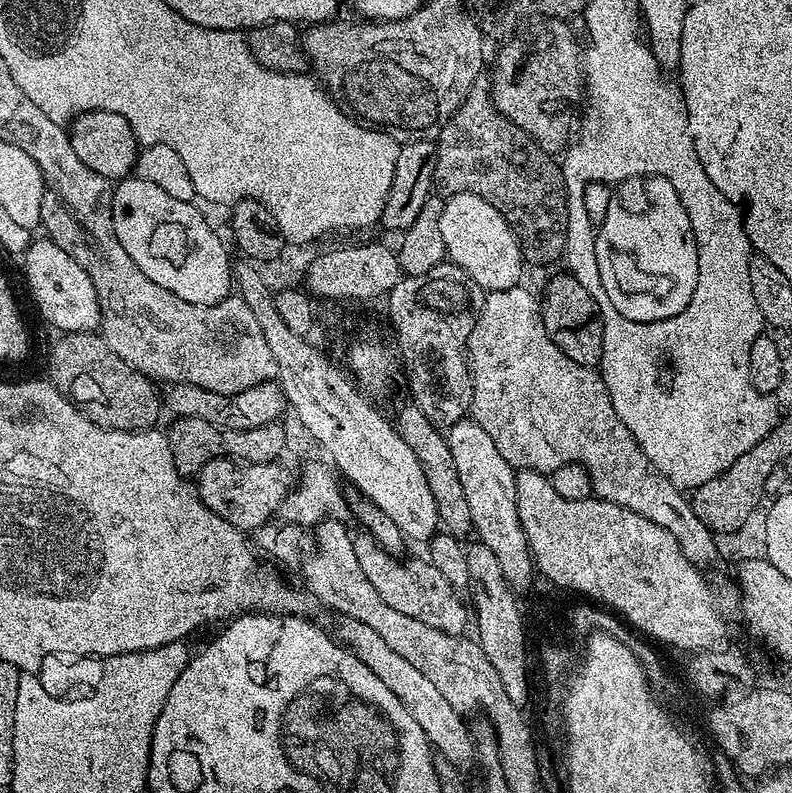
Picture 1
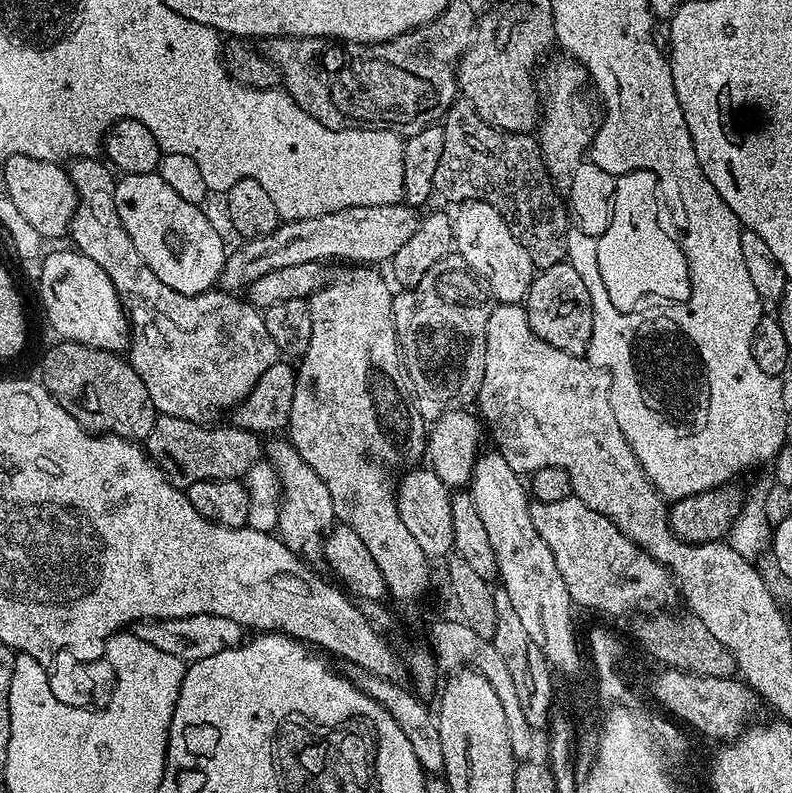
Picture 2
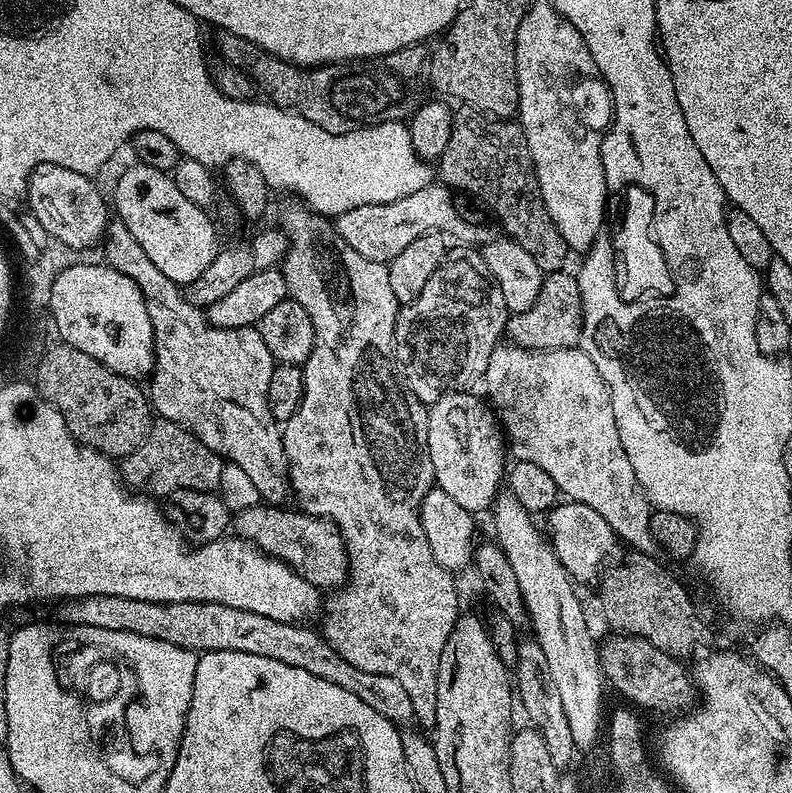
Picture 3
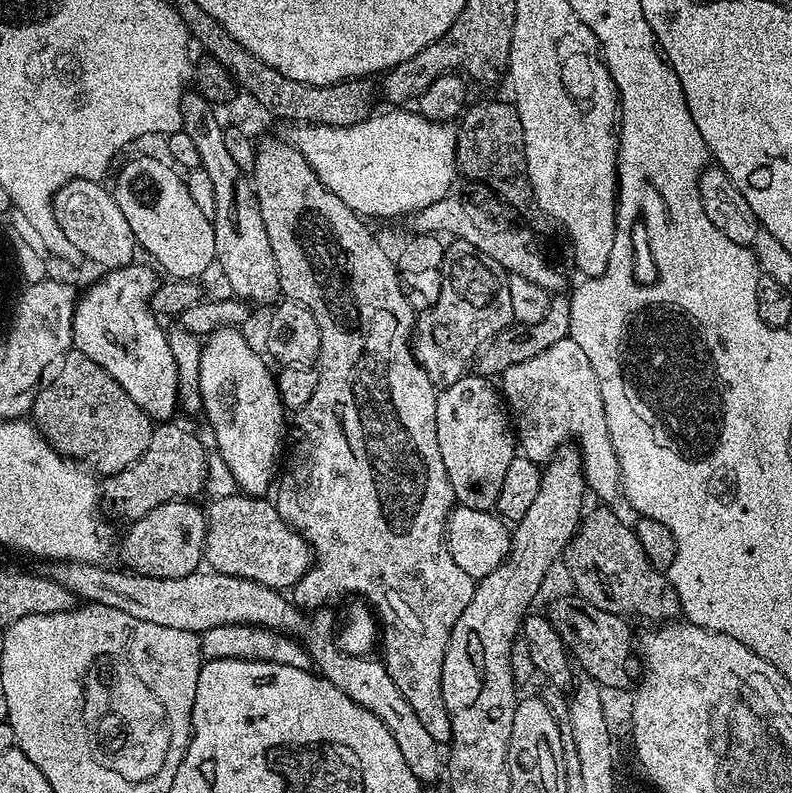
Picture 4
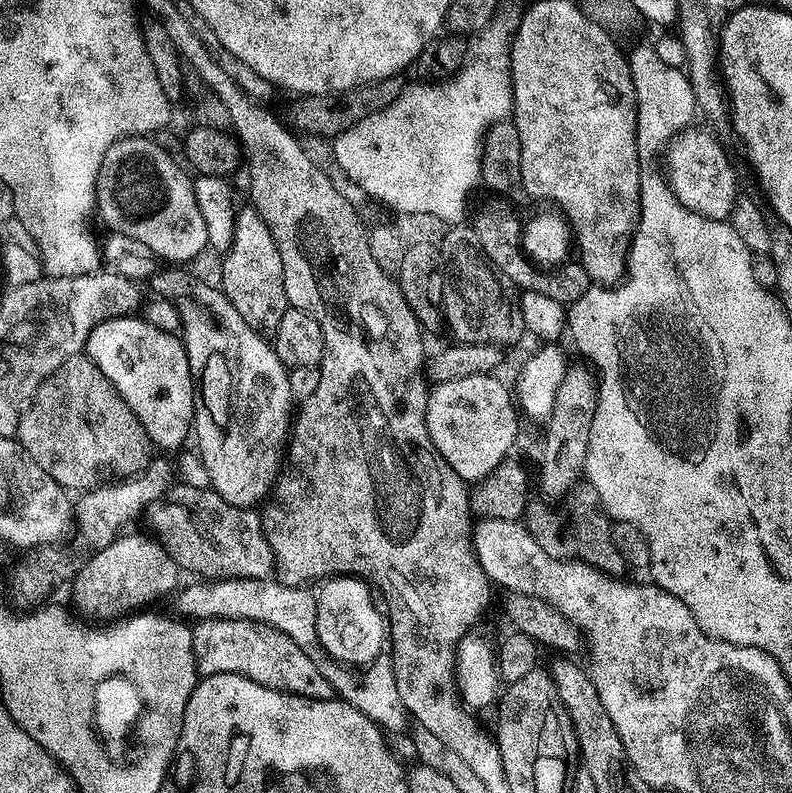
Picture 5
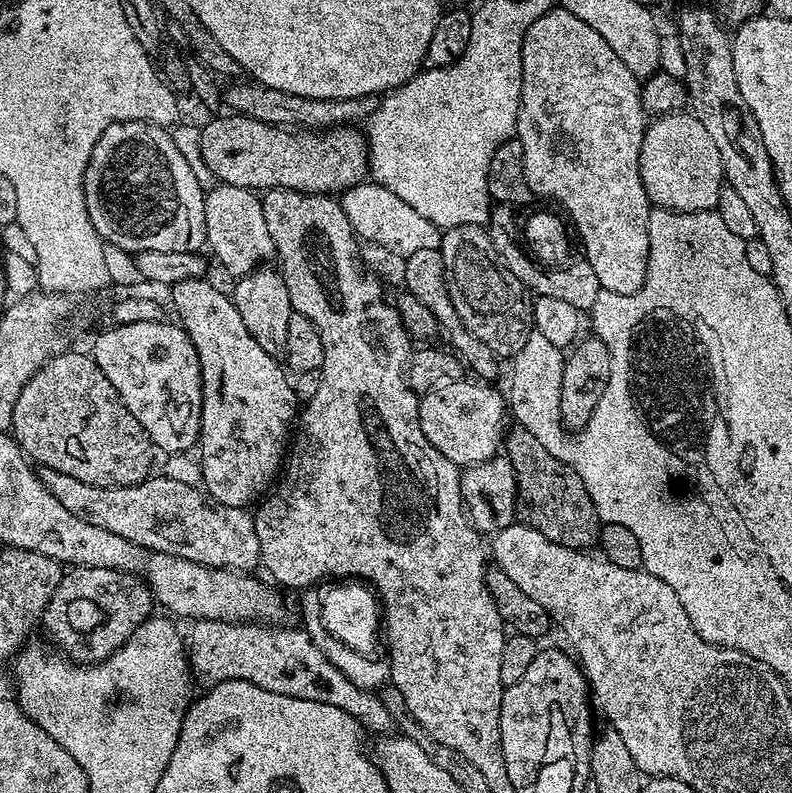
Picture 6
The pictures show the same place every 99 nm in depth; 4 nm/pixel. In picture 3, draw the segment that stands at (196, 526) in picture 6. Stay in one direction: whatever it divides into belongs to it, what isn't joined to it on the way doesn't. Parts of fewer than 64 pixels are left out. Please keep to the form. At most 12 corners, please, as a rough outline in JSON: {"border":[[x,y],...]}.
{"border":[[261,502],[235,513],[235,535],[316,588],[348,578],[329,520]]}

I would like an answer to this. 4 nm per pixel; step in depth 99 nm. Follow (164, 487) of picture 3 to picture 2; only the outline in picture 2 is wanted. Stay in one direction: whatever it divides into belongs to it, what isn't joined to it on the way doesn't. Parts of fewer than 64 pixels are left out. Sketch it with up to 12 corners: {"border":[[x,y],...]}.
{"border":[[157,415],[146,451],[176,488],[241,479],[257,433]]}

